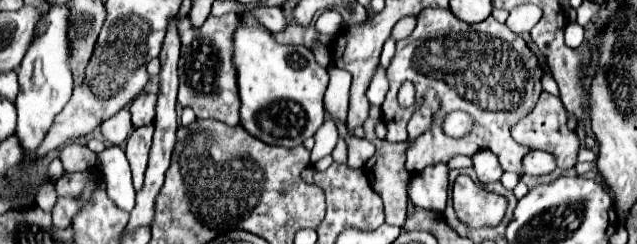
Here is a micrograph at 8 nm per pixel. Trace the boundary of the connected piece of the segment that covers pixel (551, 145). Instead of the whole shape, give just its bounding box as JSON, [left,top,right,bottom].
[511,93,579,169]

